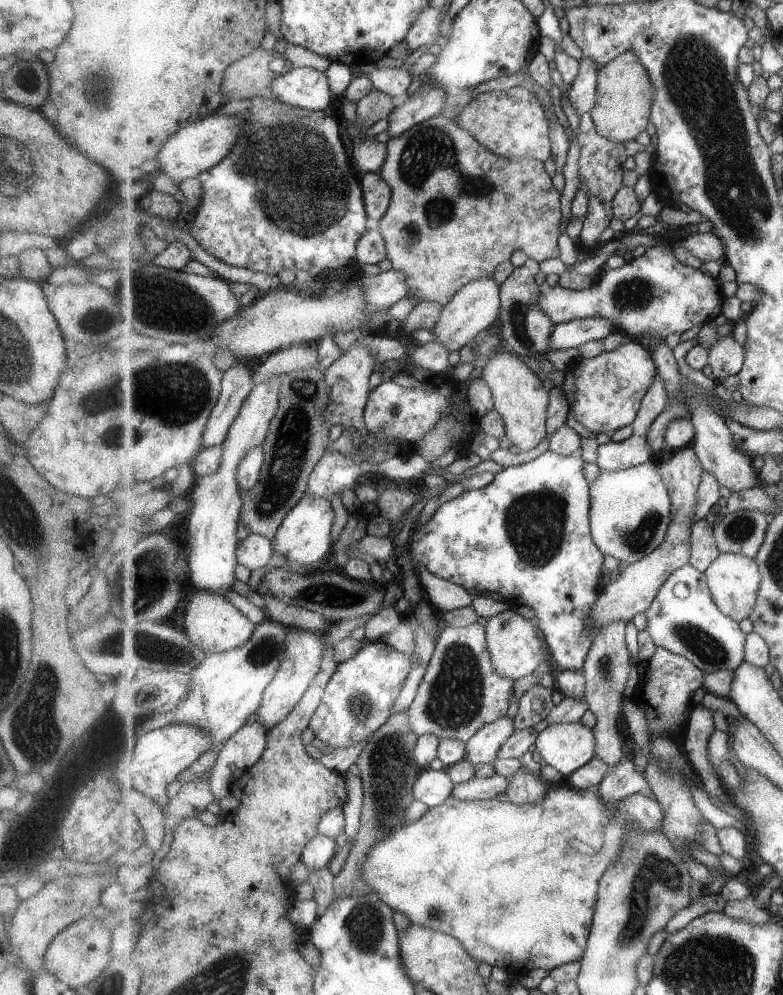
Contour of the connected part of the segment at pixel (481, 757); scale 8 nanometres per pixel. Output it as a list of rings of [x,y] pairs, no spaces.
[[[506,716],[485,725],[485,728],[466,742],[466,759],[474,765],[492,765],[505,742],[515,731],[514,720],[509,720]]]

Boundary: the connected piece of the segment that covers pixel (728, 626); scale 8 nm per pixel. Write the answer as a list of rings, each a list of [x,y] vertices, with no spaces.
[[[691,563],[676,570],[657,593],[648,614],[648,634],[658,647],[693,661],[703,672],[737,670],[746,661],[748,635],[738,621],[725,616],[709,588],[707,575]]]

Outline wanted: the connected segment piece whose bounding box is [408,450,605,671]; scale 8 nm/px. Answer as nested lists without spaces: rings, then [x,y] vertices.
[[[551,450],[545,451],[536,459],[523,465],[506,467],[495,475],[495,480],[489,486],[482,489],[468,490],[461,493],[458,497],[443,503],[426,525],[412,530],[412,541],[408,544],[408,553],[412,559],[418,561],[419,564],[422,564],[434,575],[440,576],[451,583],[464,586],[476,597],[501,594],[504,601],[509,603],[511,607],[517,607],[518,609],[529,612],[531,615],[535,615],[541,630],[546,636],[553,662],[559,668],[573,669],[574,671],[584,668],[584,662],[591,652],[596,634],[600,631],[592,631],[586,619],[589,616],[591,607],[599,600],[604,586],[601,584],[601,576],[603,562],[605,562],[605,553],[601,552],[592,535],[591,485],[587,482],[585,474],[583,474],[583,468],[585,468],[585,461],[580,456],[573,455],[566,457]]]

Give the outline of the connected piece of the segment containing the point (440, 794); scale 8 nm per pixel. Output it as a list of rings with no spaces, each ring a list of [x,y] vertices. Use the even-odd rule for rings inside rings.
[[[446,767],[440,771],[427,768],[415,781],[413,792],[416,800],[425,803],[429,808],[441,806],[452,796],[457,786]]]

